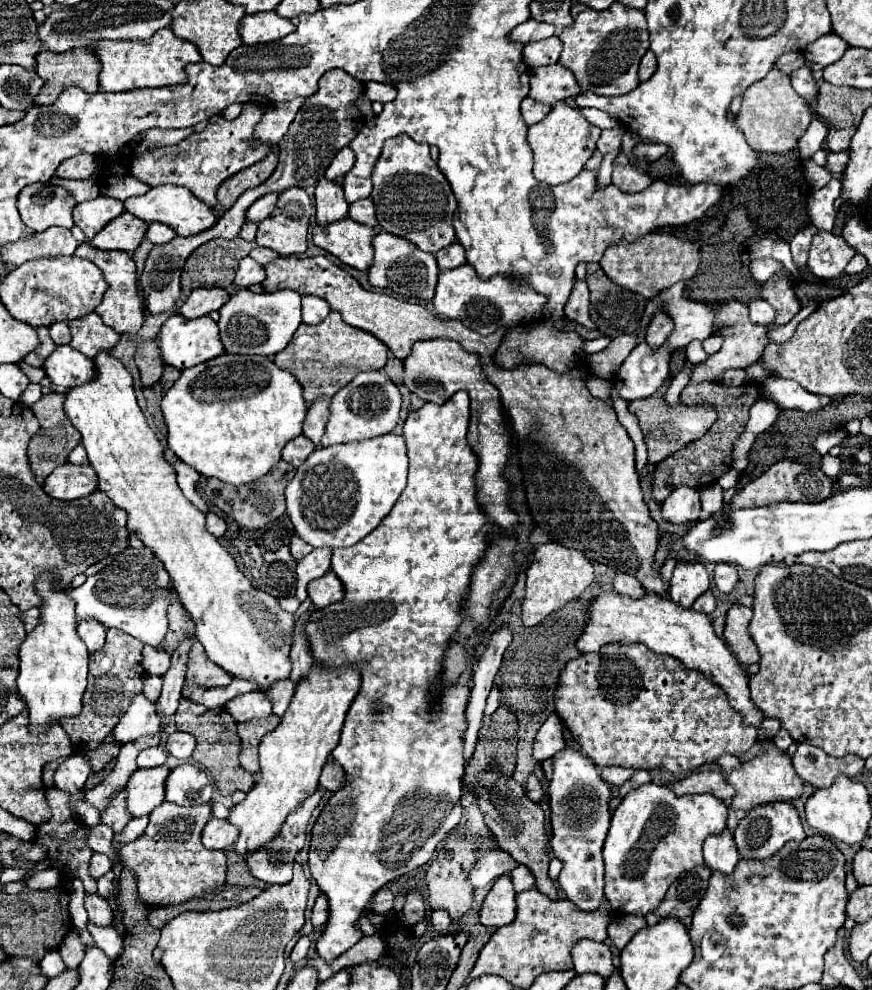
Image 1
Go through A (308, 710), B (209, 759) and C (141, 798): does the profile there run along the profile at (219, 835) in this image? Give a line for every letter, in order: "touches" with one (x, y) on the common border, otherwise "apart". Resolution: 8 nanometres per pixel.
A: touches (236, 827)
B: apart
C: apart

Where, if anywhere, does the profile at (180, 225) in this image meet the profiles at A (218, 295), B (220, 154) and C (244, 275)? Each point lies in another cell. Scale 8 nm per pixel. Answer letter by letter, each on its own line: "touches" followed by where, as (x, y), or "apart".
A: apart
B: touches (190, 191)
C: apart

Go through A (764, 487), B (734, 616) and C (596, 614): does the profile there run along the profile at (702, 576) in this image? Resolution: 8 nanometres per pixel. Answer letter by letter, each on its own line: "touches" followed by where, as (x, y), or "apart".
A: apart
B: apart
C: touches (677, 603)

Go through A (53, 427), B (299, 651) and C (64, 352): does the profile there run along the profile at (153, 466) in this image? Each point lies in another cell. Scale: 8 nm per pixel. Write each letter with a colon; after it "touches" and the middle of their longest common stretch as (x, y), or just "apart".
A: touches (69, 419)
B: touches (289, 659)
C: touches (88, 380)

